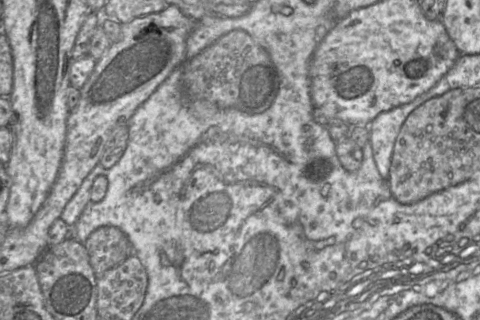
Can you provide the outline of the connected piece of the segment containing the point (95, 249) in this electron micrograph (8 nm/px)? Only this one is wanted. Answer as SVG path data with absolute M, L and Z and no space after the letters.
M102 226L93 231L83 243L96 278L133 254L128 237L112 226Z

